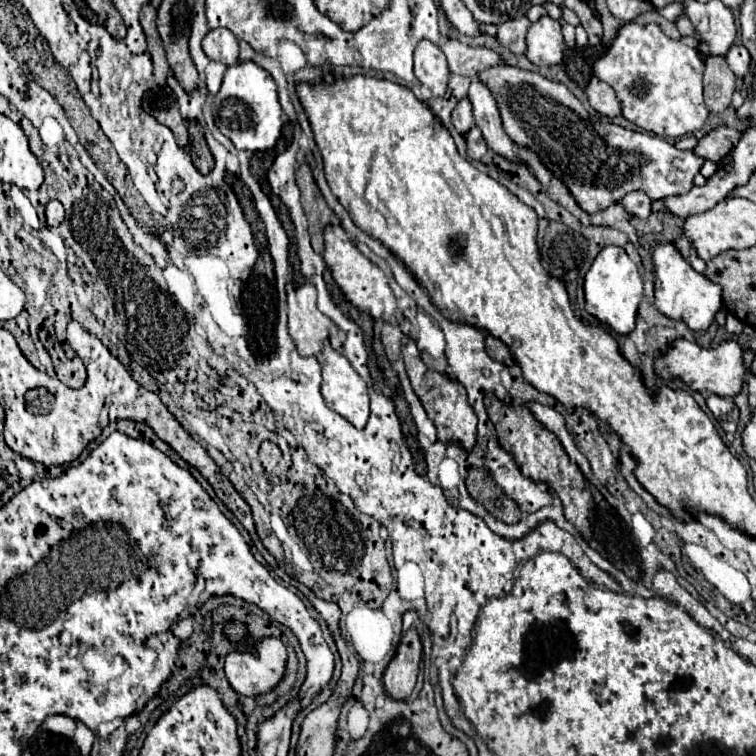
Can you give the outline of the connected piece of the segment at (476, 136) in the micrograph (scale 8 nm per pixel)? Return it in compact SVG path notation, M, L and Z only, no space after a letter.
M473 126L467 134L465 134L465 140L467 140L467 154L471 160L481 160L485 154L487 154L487 144L483 142L483 136L481 136L481 130L477 126Z

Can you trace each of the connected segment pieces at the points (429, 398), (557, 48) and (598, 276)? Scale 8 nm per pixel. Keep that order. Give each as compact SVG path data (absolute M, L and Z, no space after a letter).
M405 338L403 340L403 358L405 358L405 368L407 368L409 380L413 384L413 390L419 396L419 400L421 400L427 416L435 424L439 440L443 440L443 442L455 440L465 450L471 450L475 446L475 436L477 436L477 416L475 416L473 408L467 402L467 394L465 394L463 386L457 380L453 380L453 378L449 378L445 374L431 372L423 364L421 352L419 352L419 348L417 348L417 344L415 344L413 338Z
M541 16L531 24L527 32L527 52L525 56L537 66L553 66L563 60L565 40L561 34L561 24L549 16Z
M605 246L593 260L585 276L585 310L593 314L601 324L607 324L617 334L627 336L635 328L637 308L643 298L643 280L635 262L619 246Z

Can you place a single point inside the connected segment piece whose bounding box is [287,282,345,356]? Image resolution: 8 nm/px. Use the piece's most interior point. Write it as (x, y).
(309, 329)

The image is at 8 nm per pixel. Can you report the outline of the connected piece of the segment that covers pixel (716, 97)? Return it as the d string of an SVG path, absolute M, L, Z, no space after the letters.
M709 56L705 66L707 66L703 76L705 104L709 112L717 114L731 104L731 94L735 90L735 74L731 72L723 56Z

